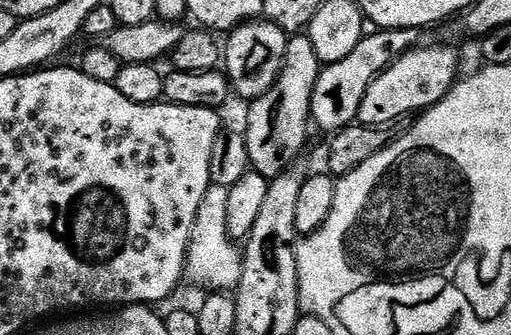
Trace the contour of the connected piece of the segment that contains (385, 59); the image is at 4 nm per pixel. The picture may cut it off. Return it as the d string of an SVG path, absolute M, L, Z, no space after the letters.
M377 29L375 32L365 33L358 48L354 48L354 52L346 56L346 60L327 63L320 71L312 93L311 121L315 129L317 126L320 130L335 132L353 125L356 122L356 113L362 104L362 96L366 96L368 91L368 85L401 54L425 45L426 38L422 35L420 30Z

